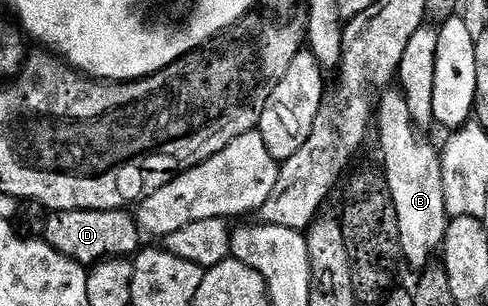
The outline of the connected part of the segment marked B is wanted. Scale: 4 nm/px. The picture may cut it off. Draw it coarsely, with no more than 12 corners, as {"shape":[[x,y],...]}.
{"shape":[[405,93],[375,116],[402,257],[425,270],[451,219],[441,157]]}

